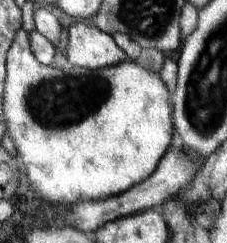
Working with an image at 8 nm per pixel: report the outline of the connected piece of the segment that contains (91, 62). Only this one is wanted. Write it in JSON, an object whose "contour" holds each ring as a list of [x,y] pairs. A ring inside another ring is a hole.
{"contour":[[[72,23],[67,41],[67,59],[77,67],[103,69],[131,60],[111,34],[91,24]]]}

